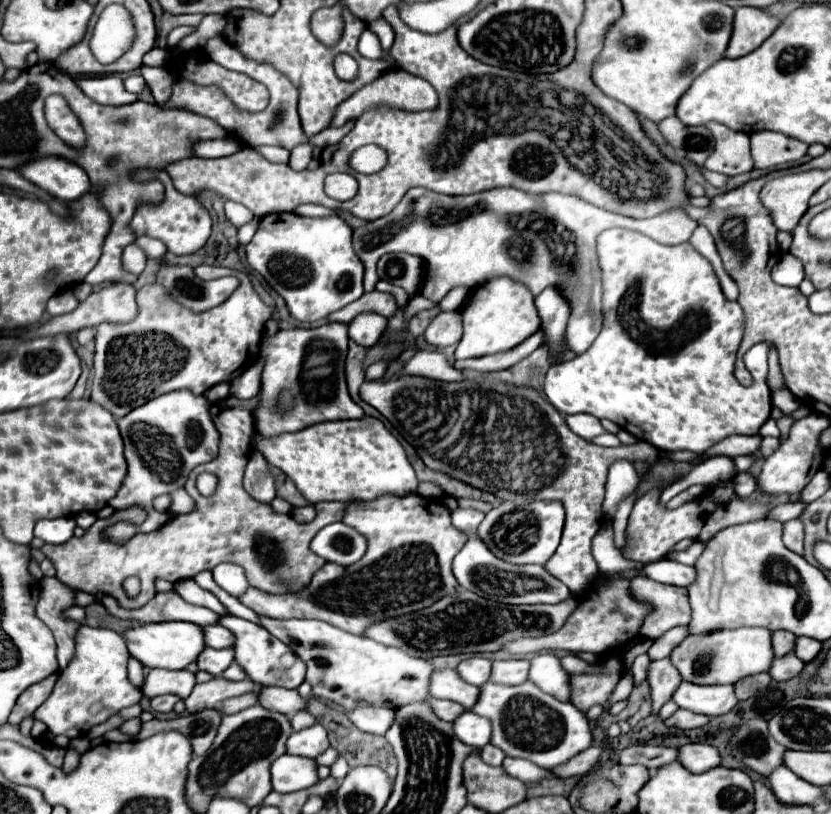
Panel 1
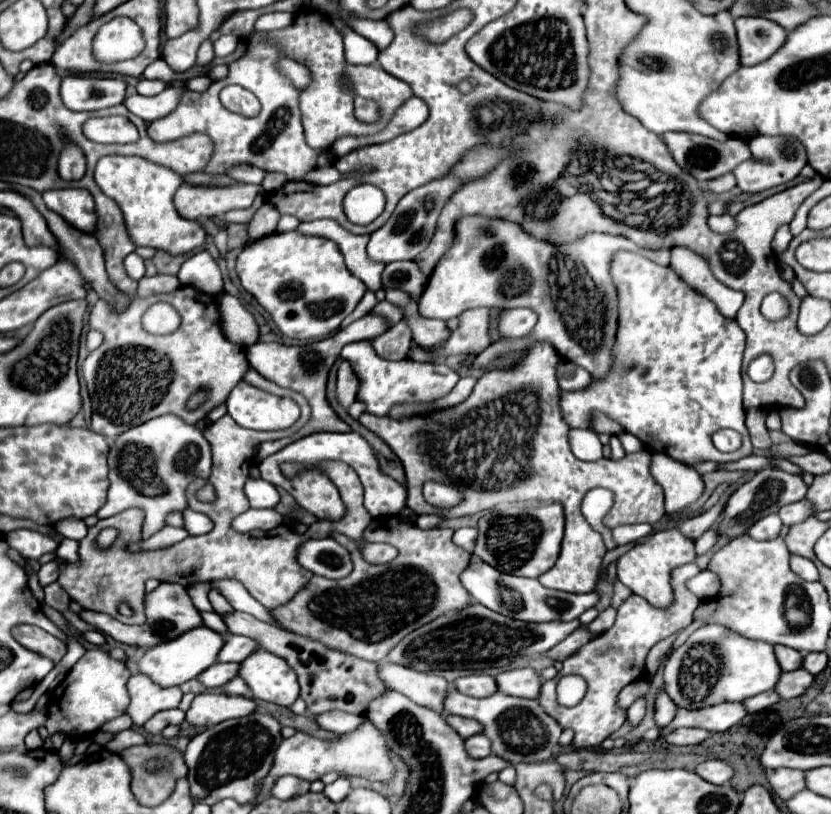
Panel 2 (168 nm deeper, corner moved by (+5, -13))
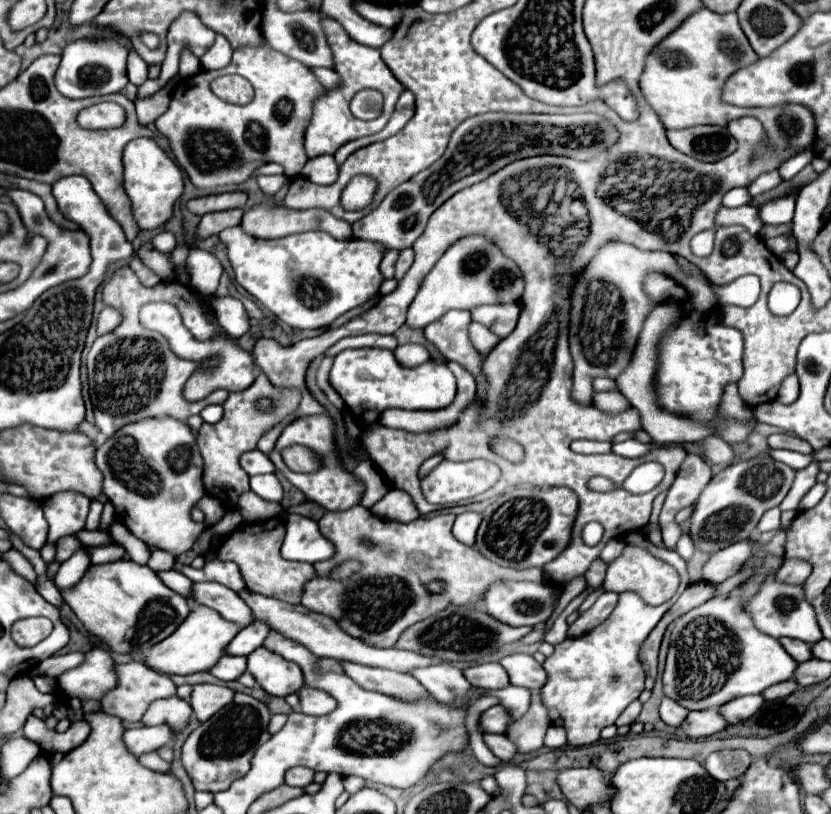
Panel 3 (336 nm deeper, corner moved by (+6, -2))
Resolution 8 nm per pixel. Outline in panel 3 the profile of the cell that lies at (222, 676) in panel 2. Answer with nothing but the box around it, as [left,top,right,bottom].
[212,655,246,681]

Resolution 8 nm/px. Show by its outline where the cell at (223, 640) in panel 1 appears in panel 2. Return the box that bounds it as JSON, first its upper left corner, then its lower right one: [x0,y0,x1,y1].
[219,634,257,662]

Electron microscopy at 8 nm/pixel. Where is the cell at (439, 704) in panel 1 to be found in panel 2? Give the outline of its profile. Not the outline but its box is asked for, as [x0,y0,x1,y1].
[445,714,481,738]

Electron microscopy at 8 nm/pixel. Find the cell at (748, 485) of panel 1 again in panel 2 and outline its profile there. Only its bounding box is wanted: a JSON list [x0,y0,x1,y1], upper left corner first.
[695,526,719,556]

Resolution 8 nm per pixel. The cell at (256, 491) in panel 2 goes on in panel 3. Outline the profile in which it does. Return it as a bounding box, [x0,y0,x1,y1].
[250,473,284,503]

